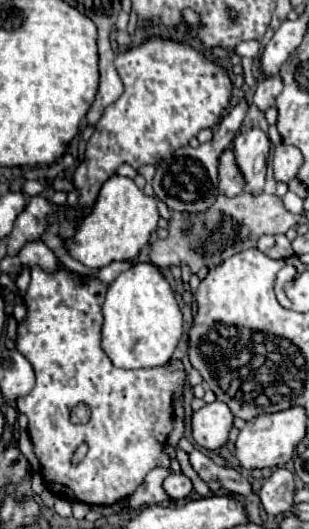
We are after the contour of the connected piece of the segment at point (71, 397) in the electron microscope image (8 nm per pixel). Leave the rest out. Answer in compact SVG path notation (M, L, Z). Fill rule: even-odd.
M33 268L31 270L31 284L27 288L27 294L25 294L25 304L27 304L27 320L23 324L19 324L17 328L17 350L31 362L33 370L35 370L35 386L33 390L27 394L27 396L21 396L17 398L17 410L23 412L27 418L29 418L29 436L31 436L31 442L35 446L35 454L41 462L41 468L43 468L43 478L45 478L45 486L59 498L65 498L65 500L79 500L79 502L85 502L85 504L97 504L97 506L111 506L111 504L117 504L119 500L131 496L137 486L143 482L143 478L147 476L147 472L155 466L169 466L169 458L161 452L163 446L165 446L165 440L171 432L171 422L173 422L173 398L177 394L181 394L183 390L183 380L185 380L185 370L183 370L183 364L179 360L171 360L167 366L161 366L161 368L149 368L149 370L123 370L123 368L115 368L109 360L109 356L101 350L101 324L103 324L103 314L101 314L101 306L103 306L103 300L105 300L105 292L107 292L107 286L103 286L99 280L91 280L87 284L79 284L71 274L67 274L65 268L61 268L59 272L55 274L47 274L43 272L41 268ZM79 402L85 402L89 408L91 408L91 418L87 424L83 426L75 426L69 422L69 412L73 406L77 406ZM79 444L87 444L89 452L87 456L77 464L77 466L71 466L69 464L69 458L71 454L75 452L75 448Z

